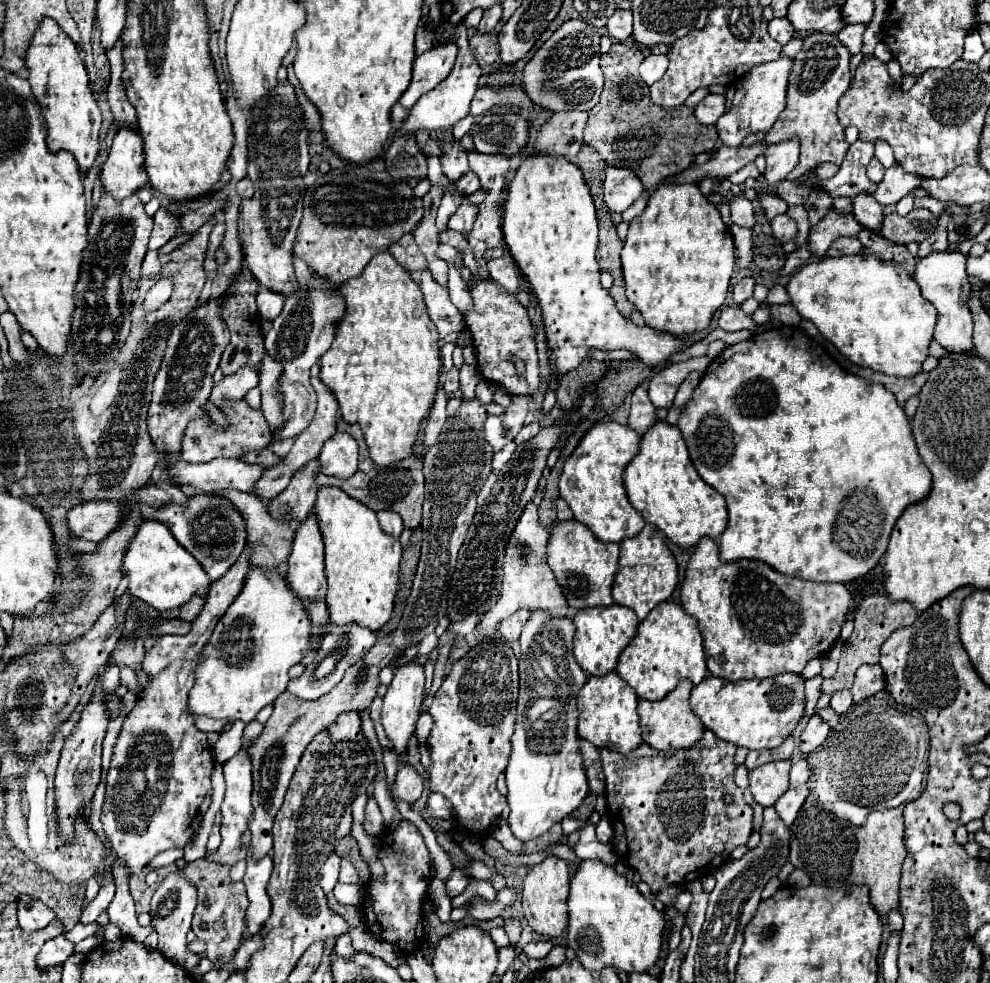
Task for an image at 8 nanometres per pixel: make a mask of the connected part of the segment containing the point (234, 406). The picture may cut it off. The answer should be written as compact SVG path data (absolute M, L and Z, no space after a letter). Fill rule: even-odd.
M244 401L230 403L230 407L222 407L226 417L230 419L230 427L224 431L216 423L208 421L194 421L186 429L186 437L182 441L182 459L188 463L204 463L216 457L240 457L244 451L262 449L270 443L270 427L264 419L262 411L250 409Z

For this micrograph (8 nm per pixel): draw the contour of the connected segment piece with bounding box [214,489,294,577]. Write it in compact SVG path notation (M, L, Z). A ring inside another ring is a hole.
M224 489L224 491L214 491L216 495L222 495L224 499L228 499L234 509L242 515L244 523L246 523L246 547L248 547L248 559L252 565L258 565L262 569L272 569L278 567L280 575L286 575L286 559L290 555L290 545L292 539L290 531L286 531L284 527L278 527L278 523L274 523L274 519L270 519L268 511L262 507L262 501L256 495L246 495L242 491L234 491L234 489Z

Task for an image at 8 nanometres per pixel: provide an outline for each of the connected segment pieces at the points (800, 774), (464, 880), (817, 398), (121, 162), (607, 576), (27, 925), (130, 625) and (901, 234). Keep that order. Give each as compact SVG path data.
M806 759L794 763L792 769L790 769L790 787L794 789L794 787L800 787L800 785L806 785L808 777L810 777L810 769L808 769Z
M456 867L456 869L452 871L448 883L446 883L448 895L460 895L460 893L464 893L464 889L468 887L468 883L470 883L470 877L464 873L464 869Z
M786 327L784 329L770 329L758 335L752 335L748 341L742 341L738 345L728 347L724 353L720 353L704 371L704 377L700 379L698 387L694 389L692 397L680 411L678 429L682 431L690 459L700 473L700 477L714 487L720 495L724 495L728 505L728 525L724 533L720 535L720 559L758 559L774 567L776 571L782 571L784 575L802 577L810 581L840 581L848 583L862 575L866 575L870 569L876 567L880 557L886 551L890 531L900 517L900 513L906 509L906 505L922 501L930 493L932 485L932 473L922 463L910 423L906 419L904 409L898 405L896 397L880 383L870 383L864 377L846 373L836 361L832 361L828 355L812 353L810 341L804 331L798 327Z
M118 131L108 159L100 169L104 193L122 201L148 183L142 159L142 139L138 131Z
M576 519L556 521L548 541L548 565L570 607L584 609L612 603L610 591L618 567L618 543L604 543L596 539L594 533Z
M20 895L20 899L18 899L18 923L24 931L44 929L54 919L56 919L56 915L52 909L48 909L46 905L42 905L40 901L36 901L28 895Z
M134 599L126 611L126 621L118 641L144 641L162 635L184 635L186 631L190 631L190 623L182 619L162 619L154 607Z
M912 209L908 215L888 213L884 215L882 227L878 233L896 243L910 243L910 241L924 241L930 231L936 227L936 217L928 209Z

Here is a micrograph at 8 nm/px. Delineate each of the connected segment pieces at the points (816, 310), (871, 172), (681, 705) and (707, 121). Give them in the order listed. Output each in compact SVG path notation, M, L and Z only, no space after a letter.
M852 255L852 257L824 257L814 263L800 267L788 281L786 291L790 303L802 319L812 321L818 331L852 363L882 371L896 377L912 377L920 373L922 361L928 355L932 331L936 325L936 309L922 297L922 291L914 277L892 261L882 261L874 255Z
M874 157L872 161L870 161L870 165L868 165L868 179L870 181L874 181L874 183L878 183L878 181L882 181L882 177L884 177L884 165Z
M682 679L678 687L670 691L664 699L658 699L658 701L638 699L638 713L640 713L640 727L642 727L644 743L652 745L658 751L676 751L682 747L692 747L702 737L704 725L688 705L692 687L694 683L690 679Z
M706 95L694 109L694 115L696 119L702 123L702 125L714 125L726 111L724 107L726 99L724 95Z

